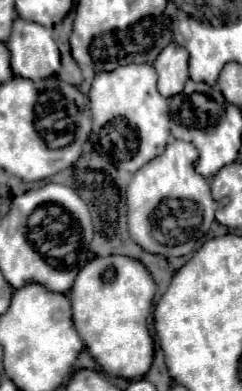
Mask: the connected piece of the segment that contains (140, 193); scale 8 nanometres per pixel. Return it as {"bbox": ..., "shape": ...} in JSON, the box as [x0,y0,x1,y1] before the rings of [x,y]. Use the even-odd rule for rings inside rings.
{"bbox":[126,141,216,257],"shape":[[[172,141],[166,151],[146,163],[134,173],[134,179],[128,185],[126,203],[128,203],[128,233],[134,243],[144,251],[156,253],[162,257],[180,257],[194,251],[196,243],[208,233],[216,203],[210,195],[208,181],[196,173],[194,163],[198,161],[198,151],[192,143]],[[166,213],[174,217],[178,229],[172,235],[166,235]]]}

